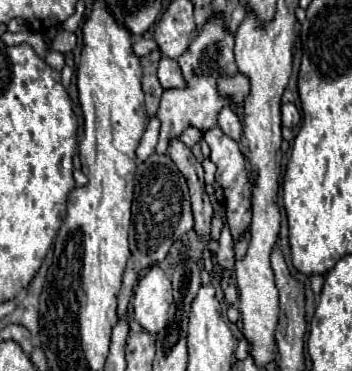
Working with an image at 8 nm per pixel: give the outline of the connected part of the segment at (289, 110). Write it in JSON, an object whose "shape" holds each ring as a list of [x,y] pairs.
{"shape":[[[282,104],[282,124],[286,128],[294,128],[296,124],[300,124],[300,112],[294,104]]]}

